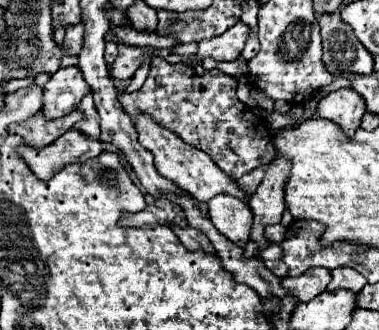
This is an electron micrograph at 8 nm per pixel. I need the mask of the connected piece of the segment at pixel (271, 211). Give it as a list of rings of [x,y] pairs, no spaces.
[[[275,159],[269,165],[255,195],[251,195],[249,199],[249,207],[255,217],[251,229],[251,241],[257,245],[259,253],[269,247],[269,241],[263,233],[265,227],[281,223],[281,215],[285,211],[285,203],[283,203],[285,181],[287,181],[287,163],[283,163],[283,159]]]

